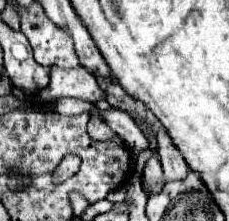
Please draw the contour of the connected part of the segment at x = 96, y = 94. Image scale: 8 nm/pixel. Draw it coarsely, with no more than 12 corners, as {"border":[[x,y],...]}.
{"border":[[86,67],[50,69],[42,101],[104,97]]}

